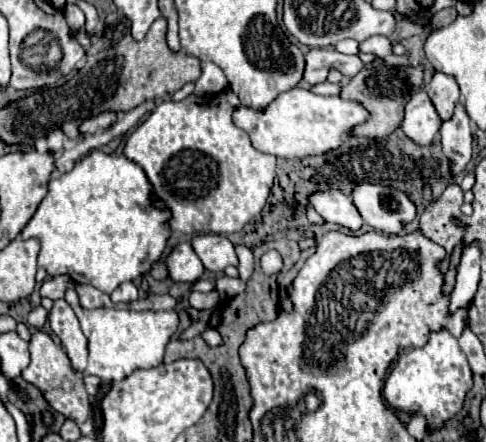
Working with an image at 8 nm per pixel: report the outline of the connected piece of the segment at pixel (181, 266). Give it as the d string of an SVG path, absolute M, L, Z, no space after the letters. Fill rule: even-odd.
M189 242L173 248L171 256L167 258L167 268L169 268L171 280L175 282L195 282L205 272L203 262L199 260L199 256L195 254Z

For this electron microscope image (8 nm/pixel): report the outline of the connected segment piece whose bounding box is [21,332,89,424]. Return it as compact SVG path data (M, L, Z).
M45 332L33 334L33 338L29 342L29 352L31 352L31 364L21 372L21 378L31 382L33 386L37 386L55 412L75 420L77 424L83 424L89 416L89 396L85 390L83 378L71 368L67 352L61 346L57 346L51 340L51 336Z

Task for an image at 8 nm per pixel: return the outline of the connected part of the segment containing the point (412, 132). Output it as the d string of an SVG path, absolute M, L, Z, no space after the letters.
M419 90L417 94L413 94L413 98L405 106L405 118L401 124L405 136L419 146L427 146L435 140L439 126L441 126L441 120L427 92Z

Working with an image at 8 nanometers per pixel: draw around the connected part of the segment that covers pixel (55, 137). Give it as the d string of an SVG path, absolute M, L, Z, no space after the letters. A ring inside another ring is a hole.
M55 130L55 132L51 132L51 136L47 136L47 142L49 142L49 150L51 152L55 152L55 154L61 154L61 150L63 150L63 146L65 146L65 134L61 132L61 130Z

